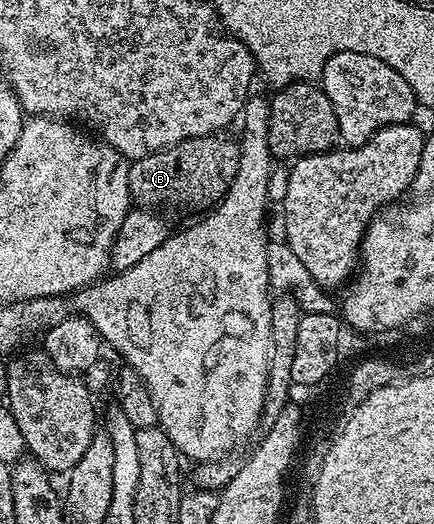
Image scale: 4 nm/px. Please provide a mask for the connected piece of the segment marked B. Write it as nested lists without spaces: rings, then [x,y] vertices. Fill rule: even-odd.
[[[216,133],[182,139],[177,145],[134,160],[127,168],[132,204],[143,209],[163,209],[161,207],[206,208],[218,203],[229,189],[233,177],[237,177],[239,160],[238,142],[225,136]]]

